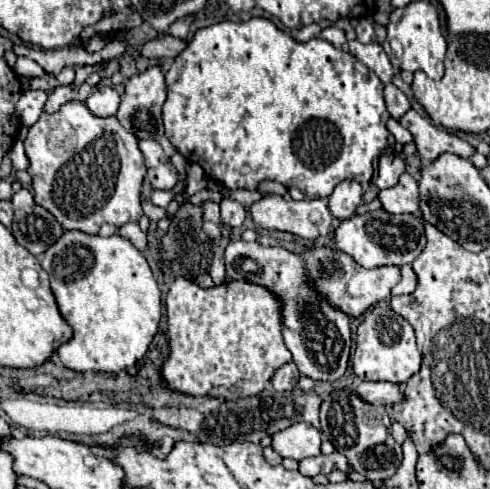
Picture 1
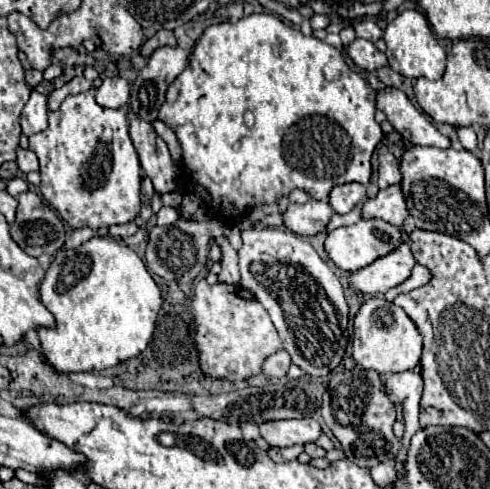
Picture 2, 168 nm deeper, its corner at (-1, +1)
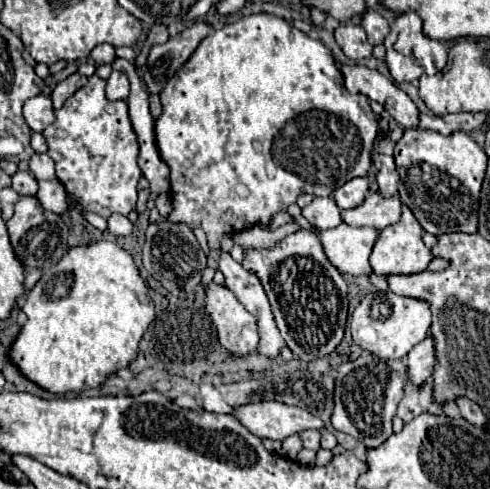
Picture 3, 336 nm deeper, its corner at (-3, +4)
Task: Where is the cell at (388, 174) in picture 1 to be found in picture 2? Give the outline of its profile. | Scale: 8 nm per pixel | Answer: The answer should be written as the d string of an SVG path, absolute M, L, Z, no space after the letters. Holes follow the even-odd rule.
M389 150L379 152L379 178L377 178L377 182L379 182L379 188L387 188L387 186L401 182L399 160Z

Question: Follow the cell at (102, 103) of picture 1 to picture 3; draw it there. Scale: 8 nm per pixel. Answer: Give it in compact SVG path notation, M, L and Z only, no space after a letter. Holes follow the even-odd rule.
M113 71L111 77L107 79L107 99L109 101L119 101L119 99L127 99L129 95L129 79L125 73L119 73L119 71Z

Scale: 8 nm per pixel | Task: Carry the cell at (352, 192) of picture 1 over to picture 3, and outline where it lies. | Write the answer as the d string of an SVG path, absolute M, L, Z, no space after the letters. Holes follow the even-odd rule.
M357 177L357 179L351 179L345 185L337 187L333 191L333 199L339 209L353 209L365 201L367 189L369 189L369 181L365 177Z

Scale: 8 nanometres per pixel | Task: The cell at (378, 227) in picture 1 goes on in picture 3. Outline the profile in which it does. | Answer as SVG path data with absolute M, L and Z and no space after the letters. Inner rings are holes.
M339 223L333 229L321 231L319 239L325 255L339 273L369 275L369 255L377 235L379 231L375 227L349 227L347 223Z

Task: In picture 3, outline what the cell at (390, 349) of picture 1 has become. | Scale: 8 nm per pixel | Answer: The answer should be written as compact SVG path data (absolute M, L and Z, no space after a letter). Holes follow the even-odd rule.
M369 293L351 317L353 343L381 359L405 359L405 355L425 339L431 325L431 311L425 301L395 293Z

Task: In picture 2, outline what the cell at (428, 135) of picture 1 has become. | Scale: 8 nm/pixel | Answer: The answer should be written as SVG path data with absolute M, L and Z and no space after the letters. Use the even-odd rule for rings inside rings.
M387 86L383 90L375 90L375 104L379 110L385 112L387 120L393 124L393 128L407 138L411 144L419 146L435 146L435 148L447 148L449 138L443 136L429 120L427 116L411 104L405 92L399 88Z

